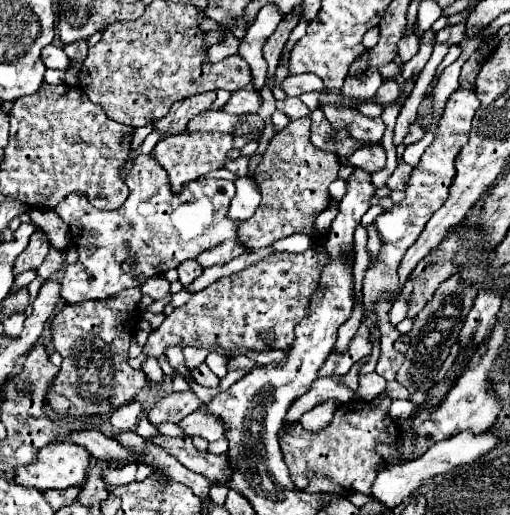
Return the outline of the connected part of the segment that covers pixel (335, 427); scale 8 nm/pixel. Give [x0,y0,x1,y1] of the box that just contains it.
[279,392,401,496]

